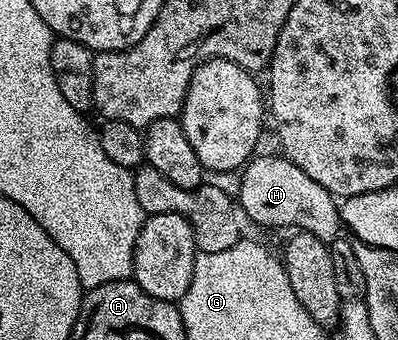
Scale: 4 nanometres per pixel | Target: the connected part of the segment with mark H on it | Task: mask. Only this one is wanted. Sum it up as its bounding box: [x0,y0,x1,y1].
[236,155,342,244]

